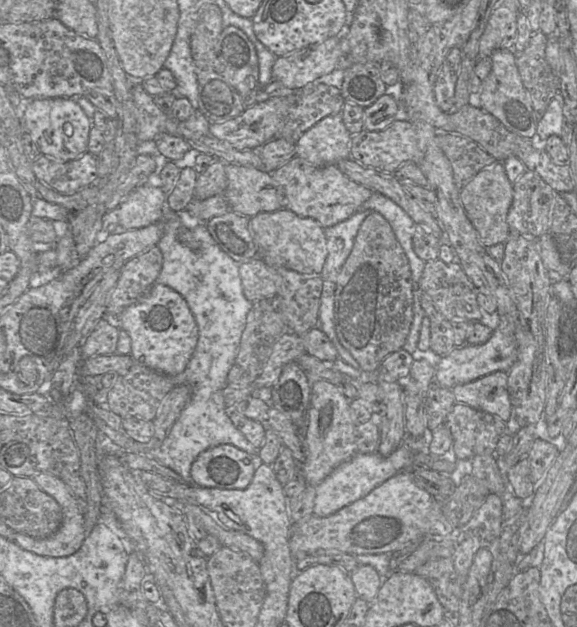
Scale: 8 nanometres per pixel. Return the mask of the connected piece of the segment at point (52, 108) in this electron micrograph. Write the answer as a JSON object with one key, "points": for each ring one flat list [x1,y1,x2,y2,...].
{"points":[[74,98,29,100,24,111,22,126,30,133,41,154,56,161,71,161,88,152,87,145,92,121]]}

